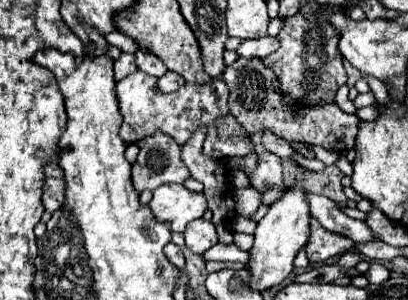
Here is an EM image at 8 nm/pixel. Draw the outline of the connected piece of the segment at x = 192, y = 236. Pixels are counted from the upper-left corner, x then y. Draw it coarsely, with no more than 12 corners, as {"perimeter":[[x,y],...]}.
{"perimeter":[[195,219],[185,229],[185,243],[203,255],[217,243],[215,225]]}

